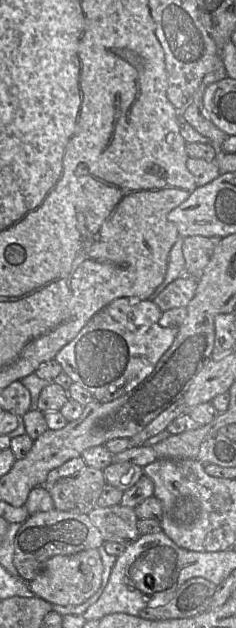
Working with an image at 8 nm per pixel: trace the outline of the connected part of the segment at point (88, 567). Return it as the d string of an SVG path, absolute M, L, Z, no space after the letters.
M97 549L83 550L72 555L50 558L42 572L27 582L29 589L39 598L56 605L79 605L92 597L102 583L103 564Z

